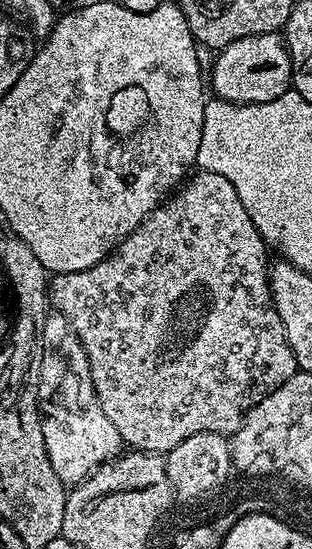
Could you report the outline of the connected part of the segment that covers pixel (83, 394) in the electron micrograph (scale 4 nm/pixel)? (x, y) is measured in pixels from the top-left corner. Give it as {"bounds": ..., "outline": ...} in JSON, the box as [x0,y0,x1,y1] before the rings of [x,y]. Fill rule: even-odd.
{"bounds":[38,313,123,486],"outline":[[[50,313],[42,330],[41,372],[38,375],[39,414],[42,422],[42,438],[45,439],[46,454],[50,466],[65,486],[80,483],[89,473],[94,472],[101,464],[114,460],[123,450],[120,432],[113,422],[106,417],[101,409],[100,399],[96,396],[93,386],[92,368],[89,366],[88,355],[81,346],[70,322],[63,315]]]}

